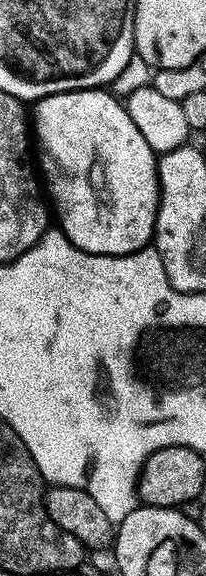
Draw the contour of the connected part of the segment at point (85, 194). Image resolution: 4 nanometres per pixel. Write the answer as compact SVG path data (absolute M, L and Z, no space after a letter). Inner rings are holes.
M92 89L89 91L66 91L50 95L38 100L33 107L33 139L37 144L37 167L41 172L42 182L45 184L46 194L49 196L53 215L59 218L58 230L77 249L90 255L132 255L135 251L144 250L154 240L155 222L159 212L159 164L157 153L141 137L141 129L133 125L133 117L129 117L126 106L107 89Z

